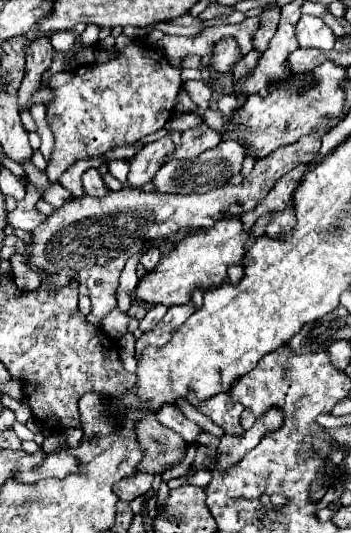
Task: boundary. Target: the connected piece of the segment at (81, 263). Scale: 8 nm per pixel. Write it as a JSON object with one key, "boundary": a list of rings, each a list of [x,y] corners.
{"boundary":[[[323,120],[315,132],[311,132],[311,136],[307,138],[299,138],[299,142],[291,144],[291,146],[283,146],[279,150],[275,150],[275,154],[269,154],[267,158],[261,158],[259,162],[255,162],[255,168],[251,170],[249,176],[245,176],[245,180],[241,184],[225,184],[221,188],[215,188],[207,194],[161,194],[161,192],[155,192],[155,194],[147,194],[139,188],[123,188],[119,192],[111,192],[109,196],[103,196],[103,198],[95,198],[95,196],[83,196],[83,198],[73,198],[71,202],[65,202],[61,208],[57,208],[39,228],[35,228],[31,234],[33,234],[33,244],[29,248],[31,252],[31,258],[29,258],[29,266],[37,272],[47,272],[51,274],[51,282],[55,288],[61,288],[65,284],[65,272],[61,268],[65,268],[65,264],[75,264],[75,274],[69,274],[71,276],[77,276],[77,280],[81,284],[87,284],[89,286],[89,292],[93,294],[93,316],[97,318],[103,318],[111,308],[115,308],[117,300],[115,300],[115,290],[119,286],[119,274],[127,262],[127,258],[133,254],[133,252],[139,252],[143,242],[147,238],[167,238],[171,234],[177,234],[177,232],[187,232],[187,234],[197,234],[197,232],[203,232],[203,230],[209,230],[211,226],[215,226],[215,222],[223,220],[225,216],[237,216],[237,214],[243,214],[243,212],[249,212],[253,210],[271,190],[271,186],[283,176],[287,174],[289,170],[293,170],[297,164],[309,164],[317,158],[319,154],[319,142],[321,142],[321,136],[325,132],[329,132],[333,128],[333,122],[331,120]]]}

